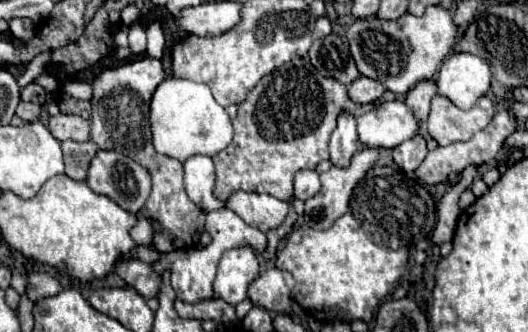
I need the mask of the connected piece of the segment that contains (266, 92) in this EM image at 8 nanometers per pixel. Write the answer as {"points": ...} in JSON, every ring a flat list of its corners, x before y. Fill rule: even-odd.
{"points":[[297,58,295,70,281,66,281,70,263,76,239,106,239,114,233,120,233,142,213,156,217,170,215,198,227,202,231,194,243,190,271,194,289,202,293,198,295,172,303,168,313,170,319,162,329,160,329,136,343,110,361,116,367,108,353,104,347,88,333,78,321,76,309,60]]}

